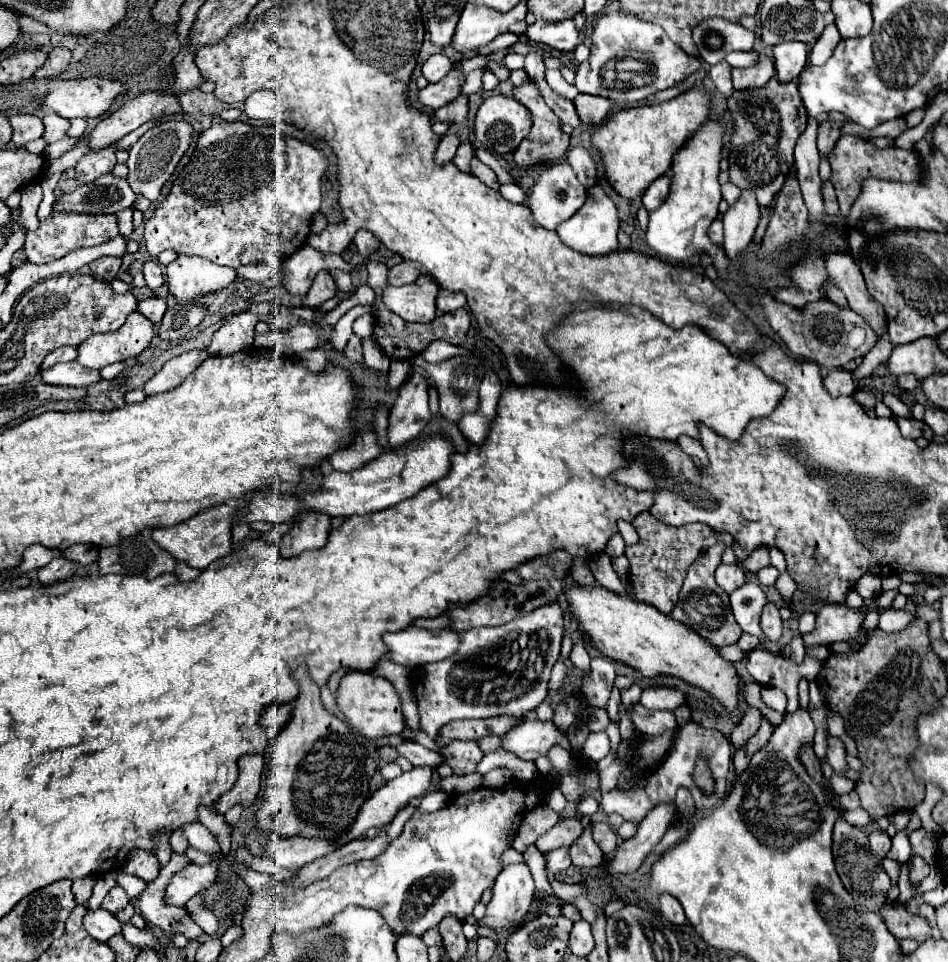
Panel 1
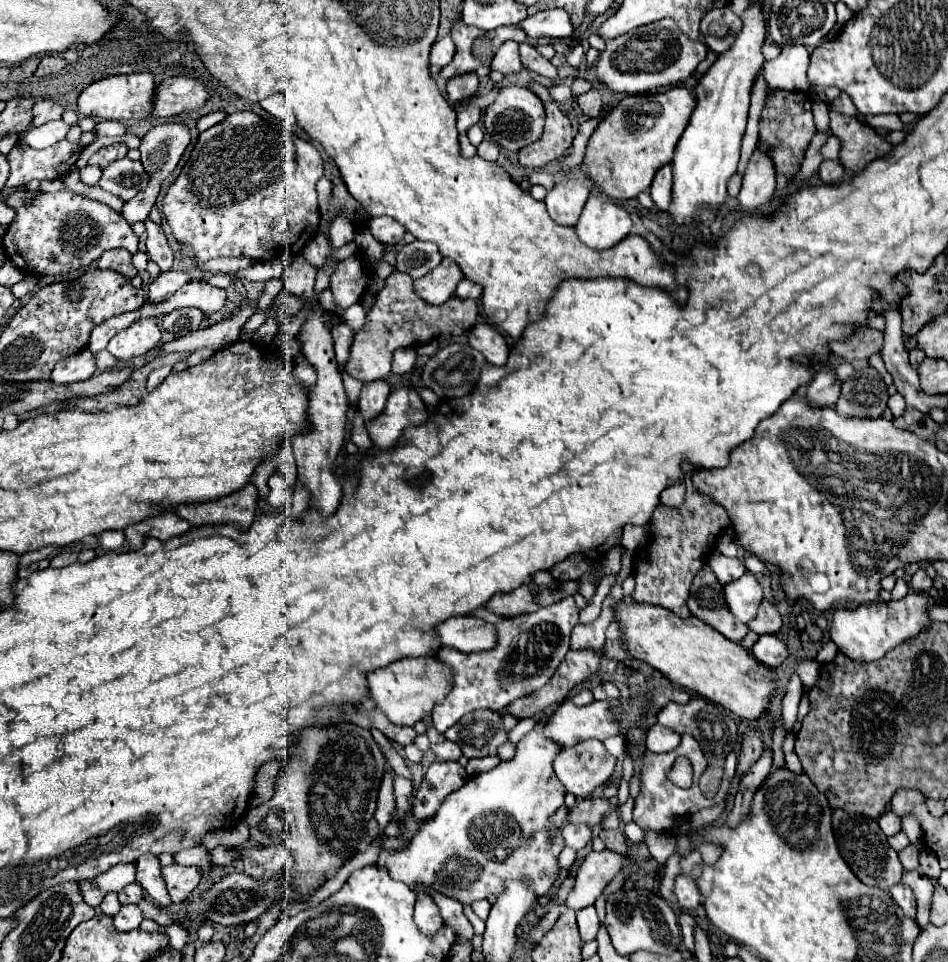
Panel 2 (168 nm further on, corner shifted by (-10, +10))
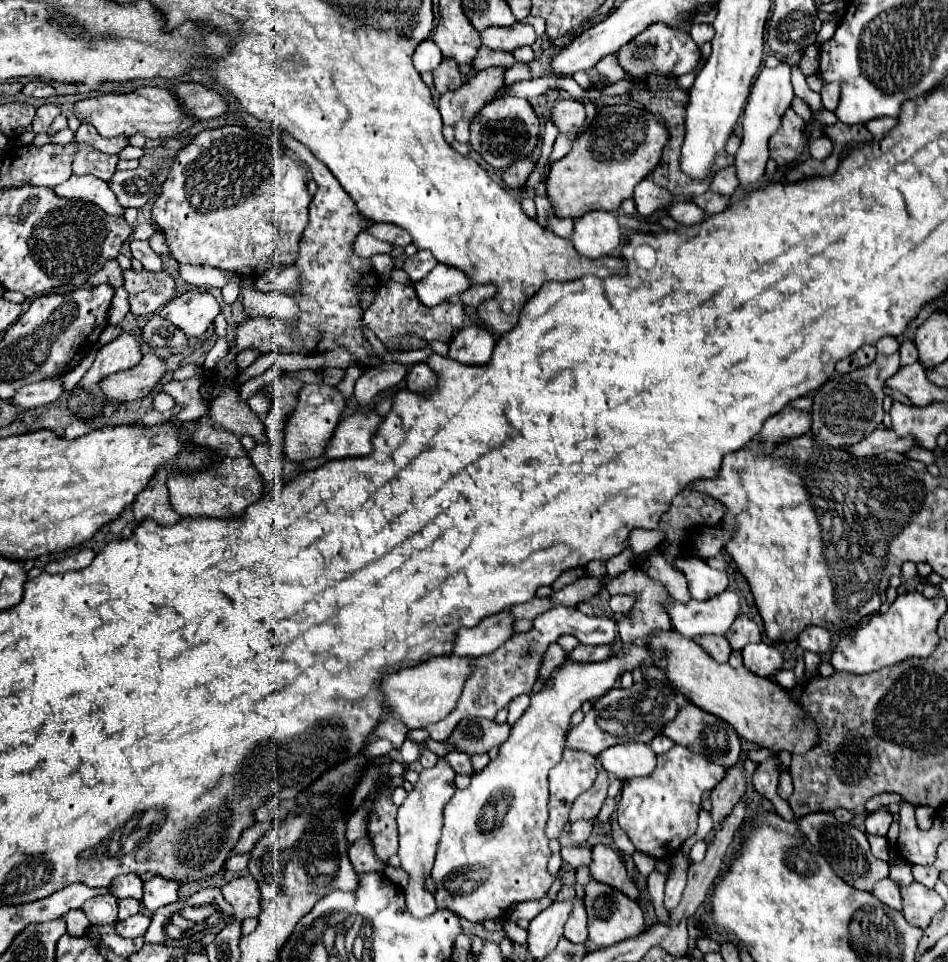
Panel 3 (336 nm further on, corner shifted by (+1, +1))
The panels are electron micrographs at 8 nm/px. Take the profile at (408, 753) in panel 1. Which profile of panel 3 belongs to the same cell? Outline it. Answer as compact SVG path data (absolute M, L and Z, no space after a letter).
M451 751L451 753L447 753L443 759L455 769L455 773L469 773L469 775L471 775L471 759L469 759L465 753Z

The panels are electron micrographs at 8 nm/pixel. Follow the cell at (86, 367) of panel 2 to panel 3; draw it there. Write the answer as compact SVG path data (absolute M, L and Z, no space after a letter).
M53 377L53 379L45 379L45 381L39 381L39 383L21 387L21 391L17 391L17 395L11 401L17 403L21 409L35 409L35 407L53 403L63 393L65 391L63 391L61 377Z

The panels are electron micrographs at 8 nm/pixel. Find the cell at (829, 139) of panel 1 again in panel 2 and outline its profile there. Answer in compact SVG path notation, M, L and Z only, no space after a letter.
M840 92L840 96L834 100L832 108L834 108L836 112L840 112L840 114L846 114L846 116L856 116L856 114L858 114L856 106L854 106L852 100L848 98L848 94L844 94L844 92Z

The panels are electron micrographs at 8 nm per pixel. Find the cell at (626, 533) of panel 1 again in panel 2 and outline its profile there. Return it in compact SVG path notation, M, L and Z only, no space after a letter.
M626 526L622 534L622 548L628 552L636 552L646 544L646 532L642 526Z

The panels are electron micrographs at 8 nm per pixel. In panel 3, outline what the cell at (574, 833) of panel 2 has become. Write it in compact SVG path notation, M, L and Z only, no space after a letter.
M585 821L571 823L567 829L567 837L573 845L585 845L591 833L593 833L593 823L585 823Z

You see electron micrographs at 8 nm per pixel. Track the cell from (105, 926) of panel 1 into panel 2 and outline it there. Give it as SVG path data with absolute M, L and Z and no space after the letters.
M128 904L122 906L122 910L114 916L114 926L120 932L128 932L128 930L136 930L142 920L144 920L142 910L138 910L136 904Z

